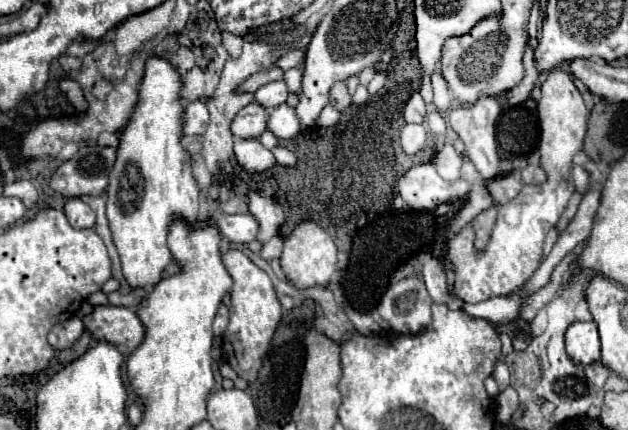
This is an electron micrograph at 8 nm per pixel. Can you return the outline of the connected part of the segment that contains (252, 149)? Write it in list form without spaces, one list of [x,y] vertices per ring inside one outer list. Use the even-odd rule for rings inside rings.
[[[236,139],[234,155],[238,165],[248,173],[262,173],[276,165],[274,155],[268,149],[264,149],[258,139]]]

